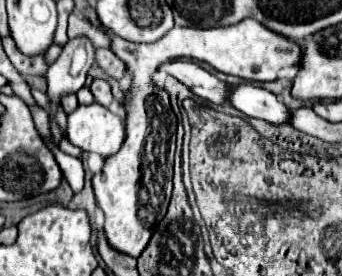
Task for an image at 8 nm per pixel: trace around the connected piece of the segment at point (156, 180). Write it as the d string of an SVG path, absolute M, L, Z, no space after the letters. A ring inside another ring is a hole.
M252 17L228 27L174 27L172 31L168 31L168 35L148 45L124 41L114 33L112 39L112 51L128 65L134 81L124 103L126 139L122 143L122 149L106 159L102 173L94 175L92 185L96 203L104 211L104 233L110 247L138 259L150 243L156 225L164 219L172 195L176 115L170 107L168 93L154 87L152 83L156 67L172 61L174 57L188 57L204 61L222 73L236 75L246 81L276 81L278 71L284 67L298 67L304 53L300 43L264 27Z

